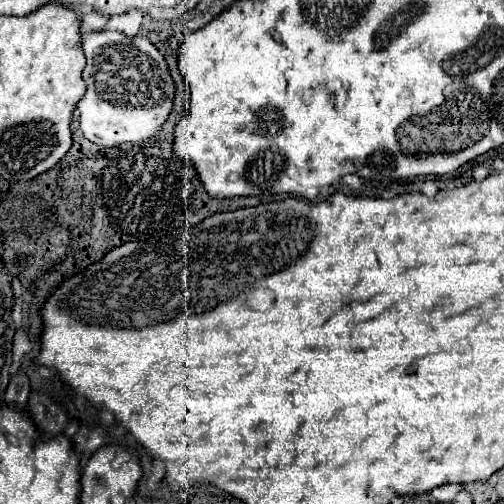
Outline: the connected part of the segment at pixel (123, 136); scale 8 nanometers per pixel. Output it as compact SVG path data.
M92 31L82 33L82 49L86 53L86 69L82 73L86 81L86 95L78 101L76 109L80 111L80 129L86 139L96 145L112 147L120 143L138 143L158 133L160 125L168 119L176 85L168 73L166 61L160 51L142 35L126 37L120 31Z

